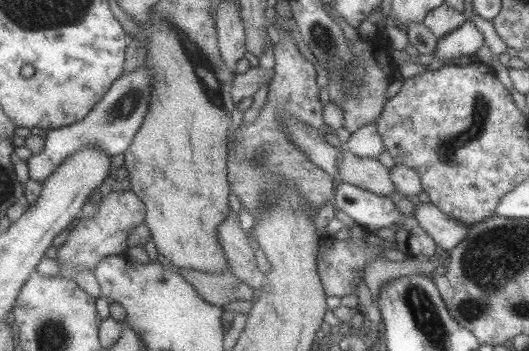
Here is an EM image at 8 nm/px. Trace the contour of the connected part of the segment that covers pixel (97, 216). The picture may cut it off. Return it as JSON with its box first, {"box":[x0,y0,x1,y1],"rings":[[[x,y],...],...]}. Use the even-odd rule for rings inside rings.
{"box":[57,192,145,280],"rings":[[[111,192],[96,198],[97,211],[75,224],[69,236],[57,249],[59,276],[75,280],[75,271],[79,269],[94,270],[102,257],[125,255],[128,248],[126,238],[132,228],[144,222],[145,207],[143,201],[133,192]]]}

